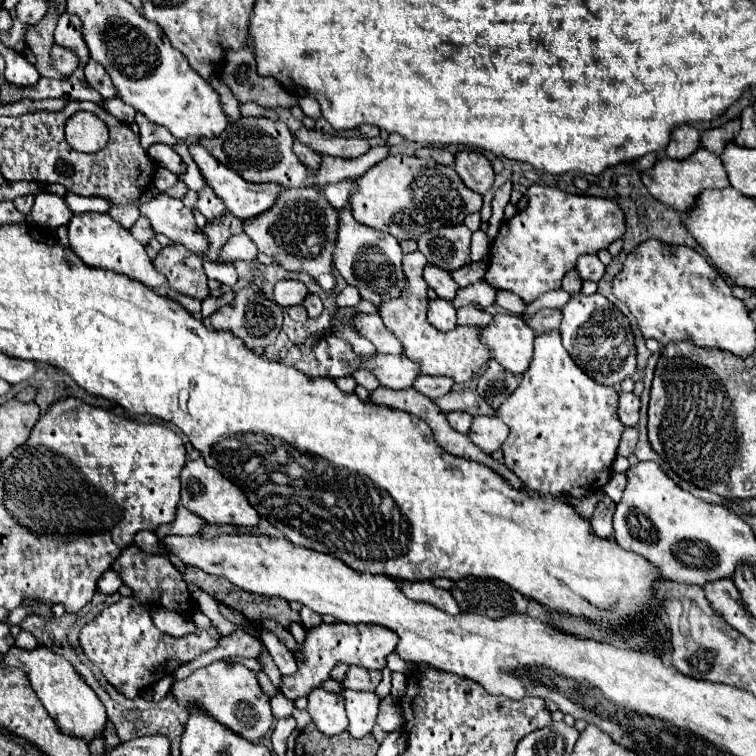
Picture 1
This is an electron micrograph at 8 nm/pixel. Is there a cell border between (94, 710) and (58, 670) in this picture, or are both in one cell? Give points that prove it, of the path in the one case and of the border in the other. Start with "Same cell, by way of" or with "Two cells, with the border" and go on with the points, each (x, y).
Same cell, by way of (74, 689)

